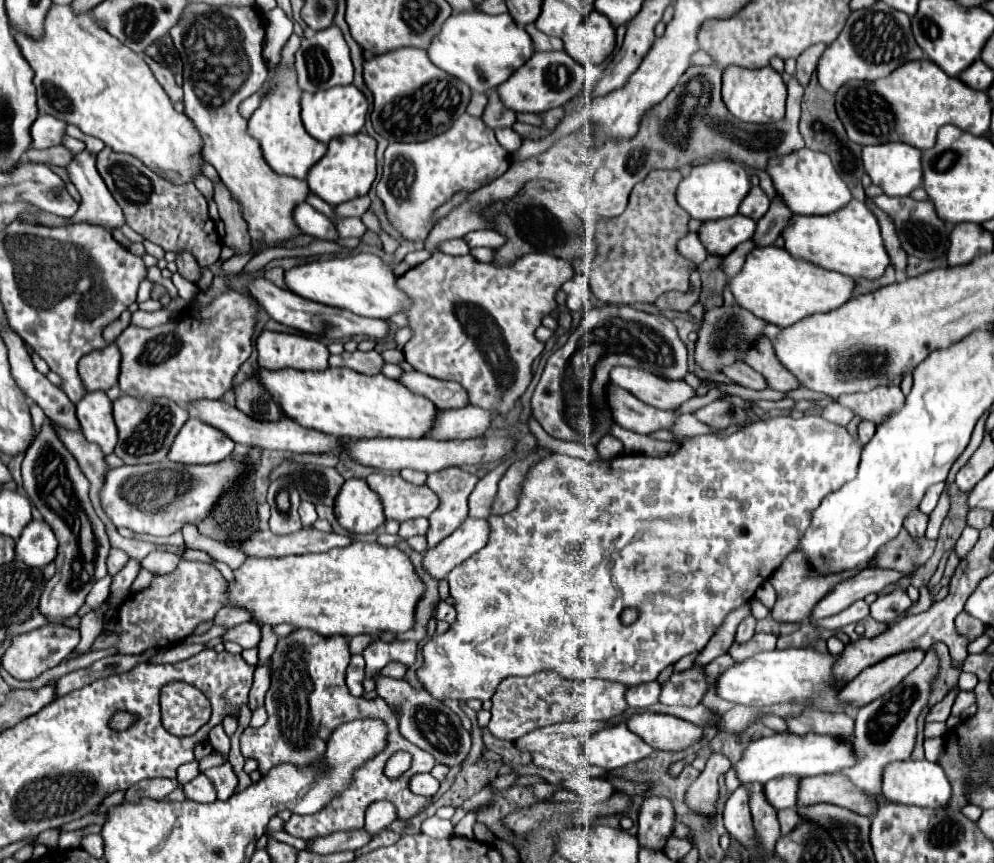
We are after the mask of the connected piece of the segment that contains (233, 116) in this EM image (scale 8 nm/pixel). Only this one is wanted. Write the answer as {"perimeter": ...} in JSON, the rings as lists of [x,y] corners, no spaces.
{"perimeter":[[[187,4],[183,10],[181,20],[171,28],[169,36],[173,38],[175,48],[181,54],[183,60],[183,90],[185,90],[185,114],[195,124],[203,148],[203,158],[217,170],[219,178],[229,186],[233,196],[241,202],[243,216],[249,224],[249,234],[253,240],[265,242],[263,248],[271,248],[279,240],[289,240],[299,234],[297,226],[293,224],[291,212],[293,208],[303,202],[309,194],[309,188],[303,180],[297,180],[293,176],[281,176],[271,170],[271,166],[265,162],[259,142],[249,136],[247,132],[247,118],[239,114],[239,104],[255,94],[265,78],[267,78],[267,62],[263,58],[263,40],[265,40],[265,22],[259,18],[259,12],[253,6],[209,6],[209,4]]]}

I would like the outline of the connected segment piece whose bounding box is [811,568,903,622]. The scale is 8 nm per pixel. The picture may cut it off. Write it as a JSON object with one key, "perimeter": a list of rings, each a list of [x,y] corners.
{"perimeter":[[[863,568],[853,578],[839,582],[823,600],[817,602],[817,606],[811,612],[811,622],[839,614],[841,610],[849,608],[853,602],[865,598],[871,592],[875,594],[881,592],[887,584],[897,582],[899,578],[903,578],[903,572],[883,570],[883,568]]]}

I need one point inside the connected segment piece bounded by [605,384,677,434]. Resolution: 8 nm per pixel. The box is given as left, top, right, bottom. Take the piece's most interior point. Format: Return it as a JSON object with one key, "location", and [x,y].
{"location":[628,411]}

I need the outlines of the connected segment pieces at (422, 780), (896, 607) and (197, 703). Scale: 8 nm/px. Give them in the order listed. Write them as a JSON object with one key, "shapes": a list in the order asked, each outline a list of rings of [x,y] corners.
{"shapes":[[[[425,772],[425,774],[415,774],[415,776],[409,780],[411,792],[413,792],[413,794],[421,794],[421,796],[435,796],[437,790],[439,790],[439,786],[441,786],[441,782],[439,782],[433,774],[429,774],[429,772]]],[[[897,586],[889,594],[879,594],[877,600],[871,604],[871,616],[879,622],[893,622],[901,612],[905,612],[913,602],[907,596],[907,590]]],[[[173,682],[161,690],[161,714],[171,734],[189,736],[209,720],[211,704],[191,684]]]]}

